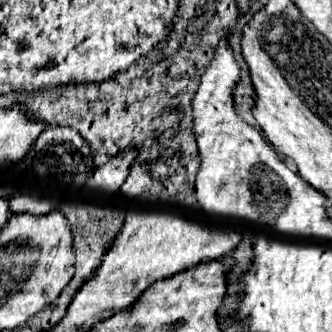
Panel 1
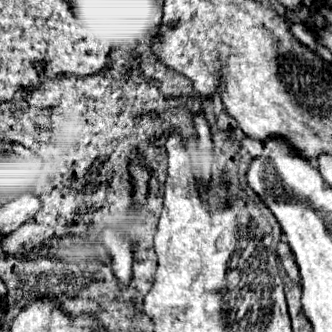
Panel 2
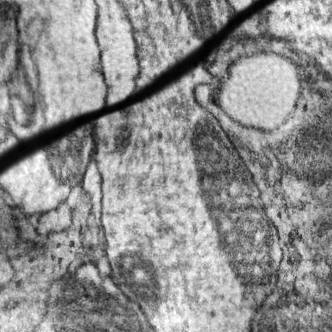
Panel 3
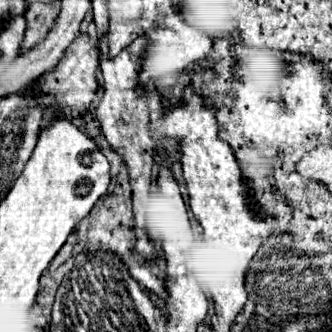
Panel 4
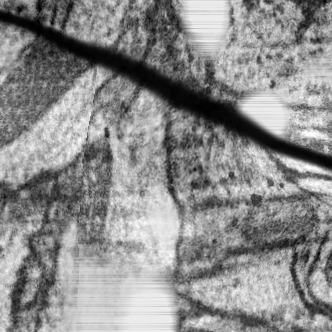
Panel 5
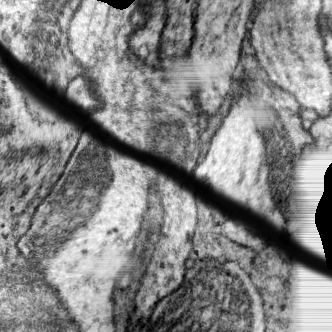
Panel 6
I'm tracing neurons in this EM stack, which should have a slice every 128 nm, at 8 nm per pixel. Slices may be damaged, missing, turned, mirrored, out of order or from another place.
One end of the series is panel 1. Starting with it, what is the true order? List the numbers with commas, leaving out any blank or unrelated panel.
1, 5, 2, 4, 6, 3

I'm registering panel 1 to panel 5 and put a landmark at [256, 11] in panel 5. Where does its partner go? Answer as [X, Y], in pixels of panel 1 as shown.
[83, 0]

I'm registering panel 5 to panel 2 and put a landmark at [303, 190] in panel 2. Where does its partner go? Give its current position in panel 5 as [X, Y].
[32, 190]

